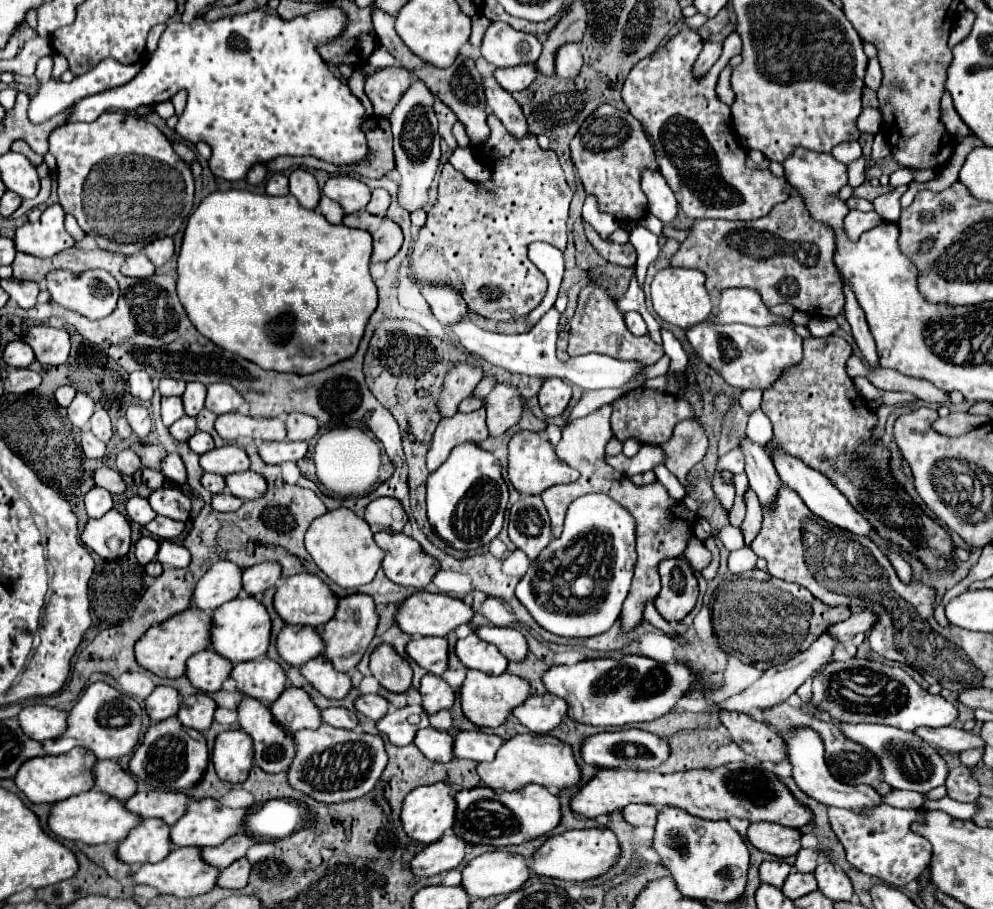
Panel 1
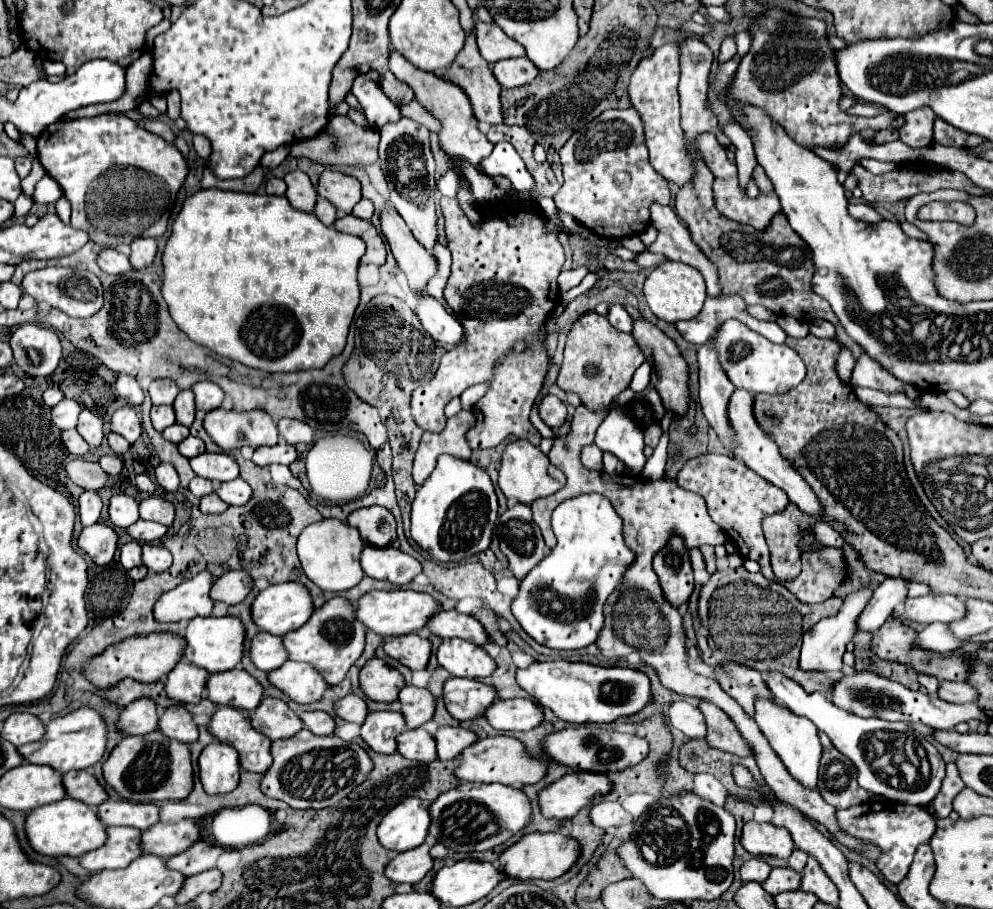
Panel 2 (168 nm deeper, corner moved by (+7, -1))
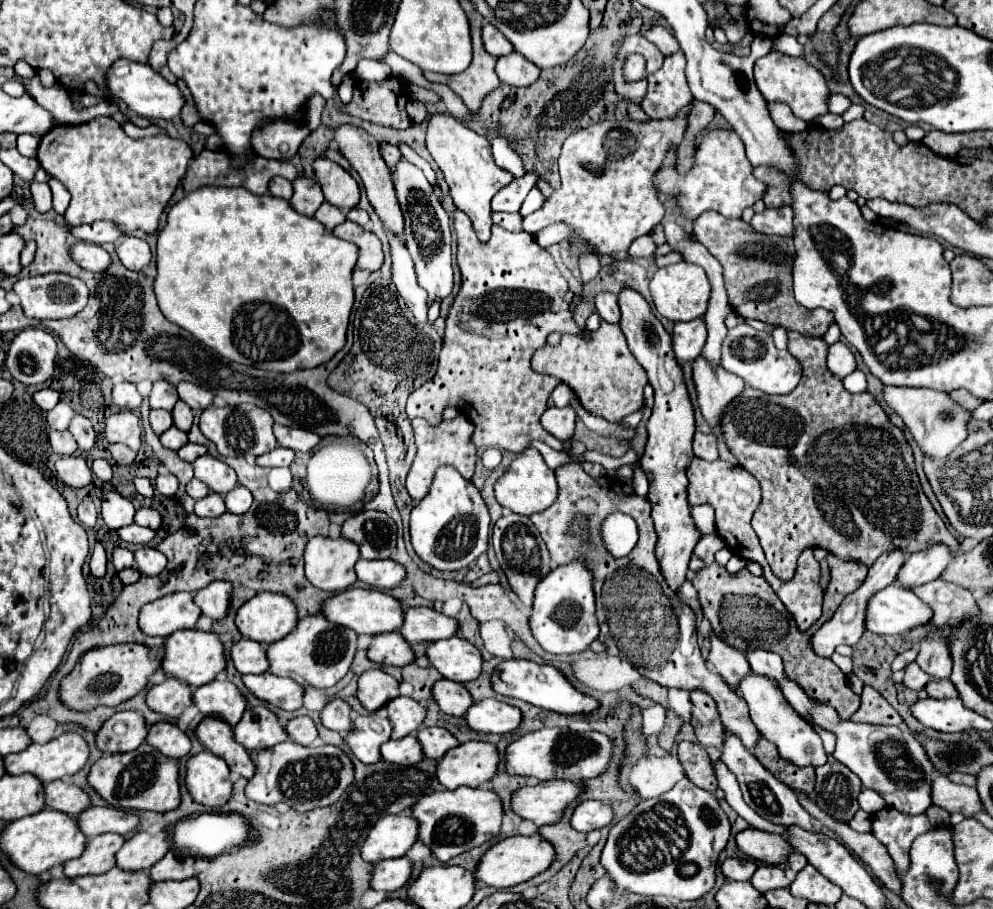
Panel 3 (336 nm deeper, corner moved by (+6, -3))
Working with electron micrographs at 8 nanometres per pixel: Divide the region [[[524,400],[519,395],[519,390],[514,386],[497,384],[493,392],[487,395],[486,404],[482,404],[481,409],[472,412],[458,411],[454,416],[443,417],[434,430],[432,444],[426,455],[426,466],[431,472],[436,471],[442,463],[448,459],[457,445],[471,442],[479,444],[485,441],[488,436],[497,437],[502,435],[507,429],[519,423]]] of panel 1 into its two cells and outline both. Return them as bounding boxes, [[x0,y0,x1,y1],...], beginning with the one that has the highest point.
[[487,384,524,436],[426,404,490,472]]

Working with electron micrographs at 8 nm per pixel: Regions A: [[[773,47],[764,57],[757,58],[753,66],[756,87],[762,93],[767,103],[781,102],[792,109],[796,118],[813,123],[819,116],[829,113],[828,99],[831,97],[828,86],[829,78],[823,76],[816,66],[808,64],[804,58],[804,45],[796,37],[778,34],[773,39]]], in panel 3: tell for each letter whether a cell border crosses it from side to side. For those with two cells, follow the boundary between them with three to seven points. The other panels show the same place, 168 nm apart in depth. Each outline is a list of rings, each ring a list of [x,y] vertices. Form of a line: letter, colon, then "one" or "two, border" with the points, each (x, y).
A: two, border (772, 47), (787, 55), (801, 57)

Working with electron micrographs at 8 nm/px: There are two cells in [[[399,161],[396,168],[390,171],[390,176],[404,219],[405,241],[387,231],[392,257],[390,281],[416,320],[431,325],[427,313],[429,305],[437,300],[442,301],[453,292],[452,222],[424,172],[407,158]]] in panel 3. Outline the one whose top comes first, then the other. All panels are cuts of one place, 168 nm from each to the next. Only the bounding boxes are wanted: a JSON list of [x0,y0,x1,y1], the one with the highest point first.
[[390,157,453,305],[387,231,431,325]]

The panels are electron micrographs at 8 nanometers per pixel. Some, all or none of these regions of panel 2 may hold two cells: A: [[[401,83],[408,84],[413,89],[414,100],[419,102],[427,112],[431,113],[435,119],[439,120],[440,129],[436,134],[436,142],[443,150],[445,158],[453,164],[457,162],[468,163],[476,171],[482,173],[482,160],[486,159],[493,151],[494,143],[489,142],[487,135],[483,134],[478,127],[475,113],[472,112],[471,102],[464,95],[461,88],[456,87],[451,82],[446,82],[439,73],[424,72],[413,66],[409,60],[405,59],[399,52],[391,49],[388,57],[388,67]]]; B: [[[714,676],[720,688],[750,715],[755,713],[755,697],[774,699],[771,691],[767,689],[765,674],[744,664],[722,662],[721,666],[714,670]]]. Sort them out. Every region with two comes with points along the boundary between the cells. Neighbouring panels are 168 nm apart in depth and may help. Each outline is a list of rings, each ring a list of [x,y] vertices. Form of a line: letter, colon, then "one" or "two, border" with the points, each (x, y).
A: one
B: one

